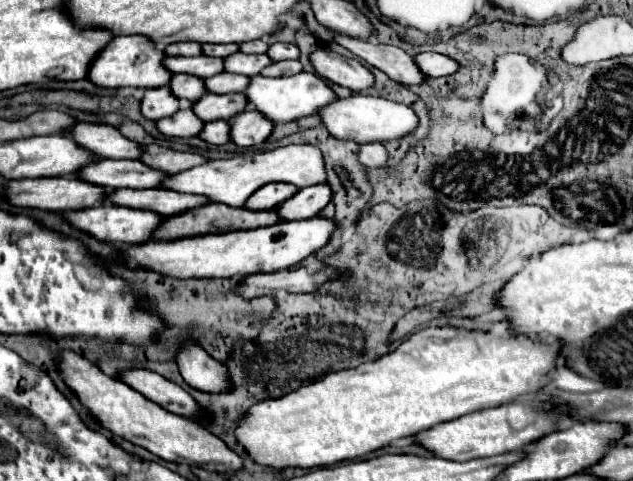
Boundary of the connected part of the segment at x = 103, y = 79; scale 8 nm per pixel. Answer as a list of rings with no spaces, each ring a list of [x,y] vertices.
[[[117,36],[111,40],[103,52],[93,60],[89,68],[89,80],[103,88],[125,88],[125,86],[139,86],[139,88],[159,88],[167,86],[173,72],[169,72],[163,64],[165,52],[159,50],[153,40],[147,36]]]

